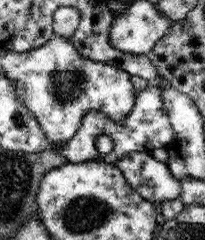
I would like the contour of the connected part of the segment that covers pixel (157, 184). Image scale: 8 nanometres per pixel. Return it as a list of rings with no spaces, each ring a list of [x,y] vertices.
[[[131,151],[114,164],[125,176],[125,180],[152,203],[181,197],[180,181],[166,163],[154,159],[148,152]]]

